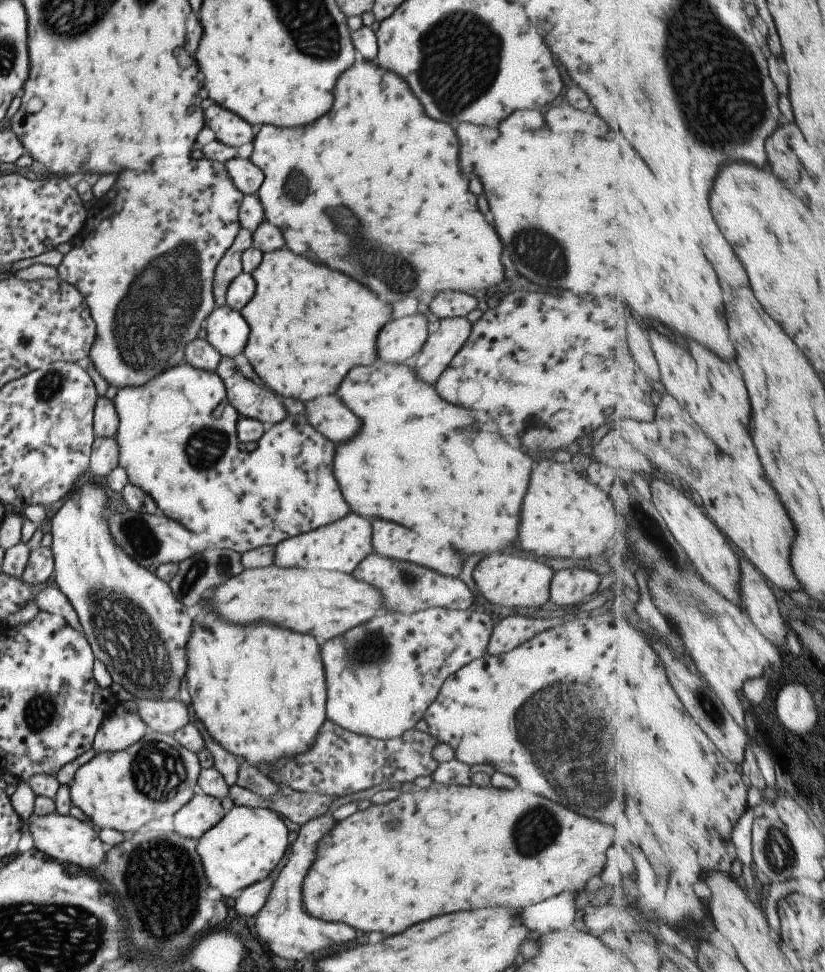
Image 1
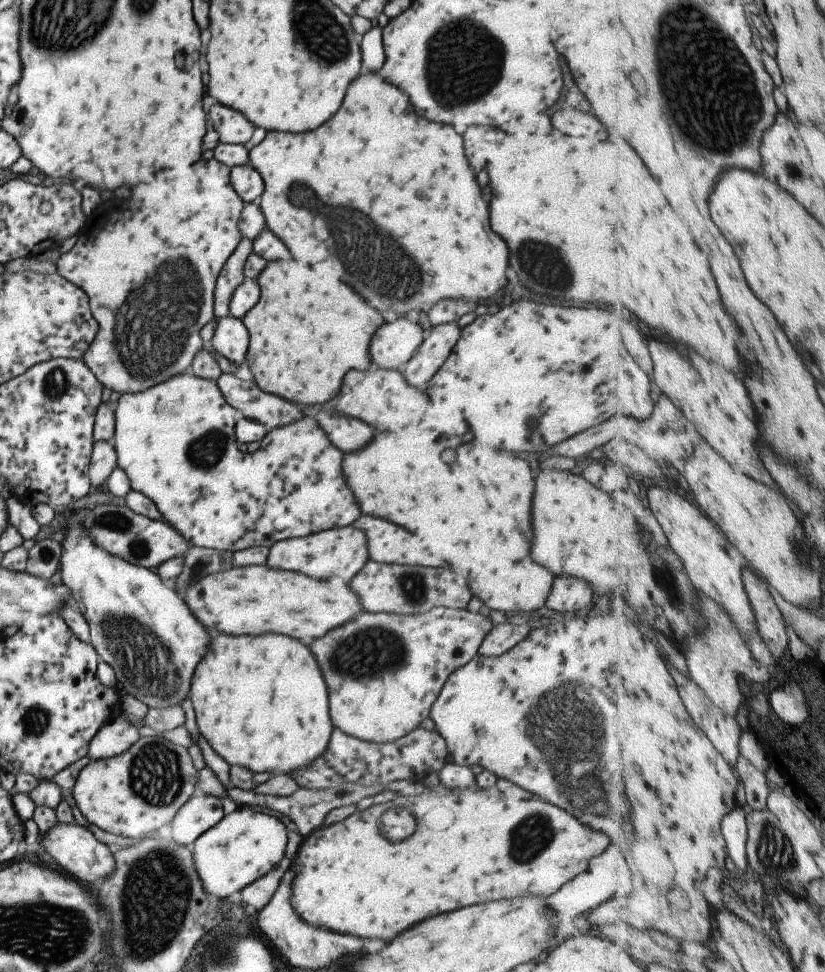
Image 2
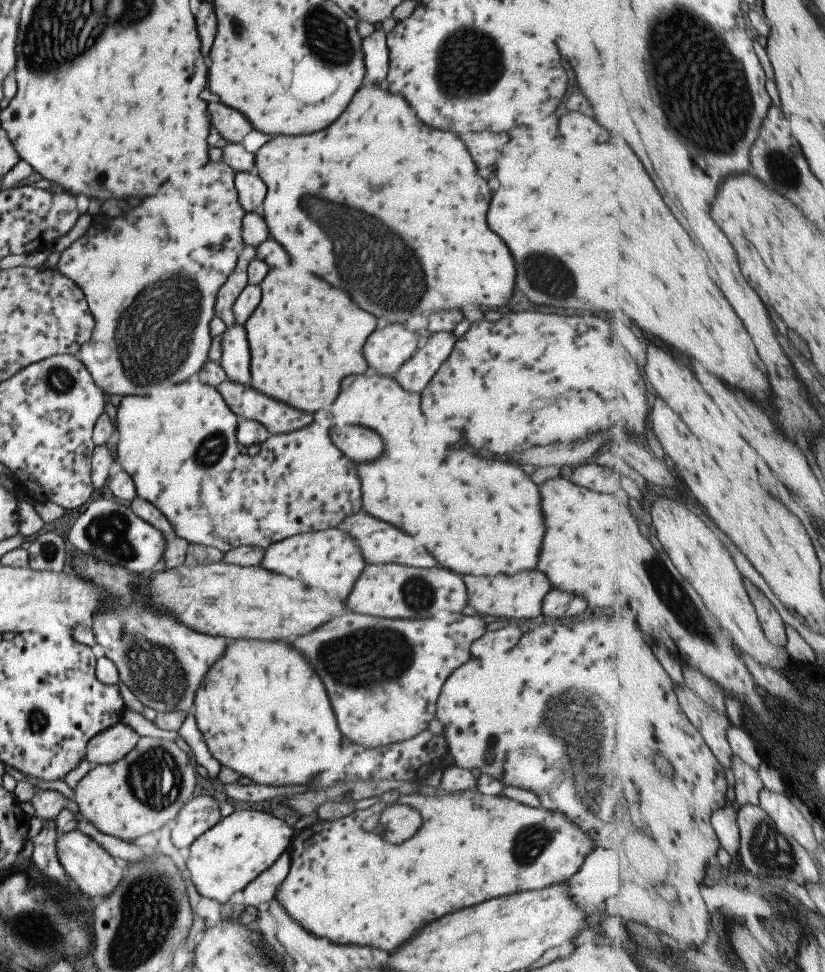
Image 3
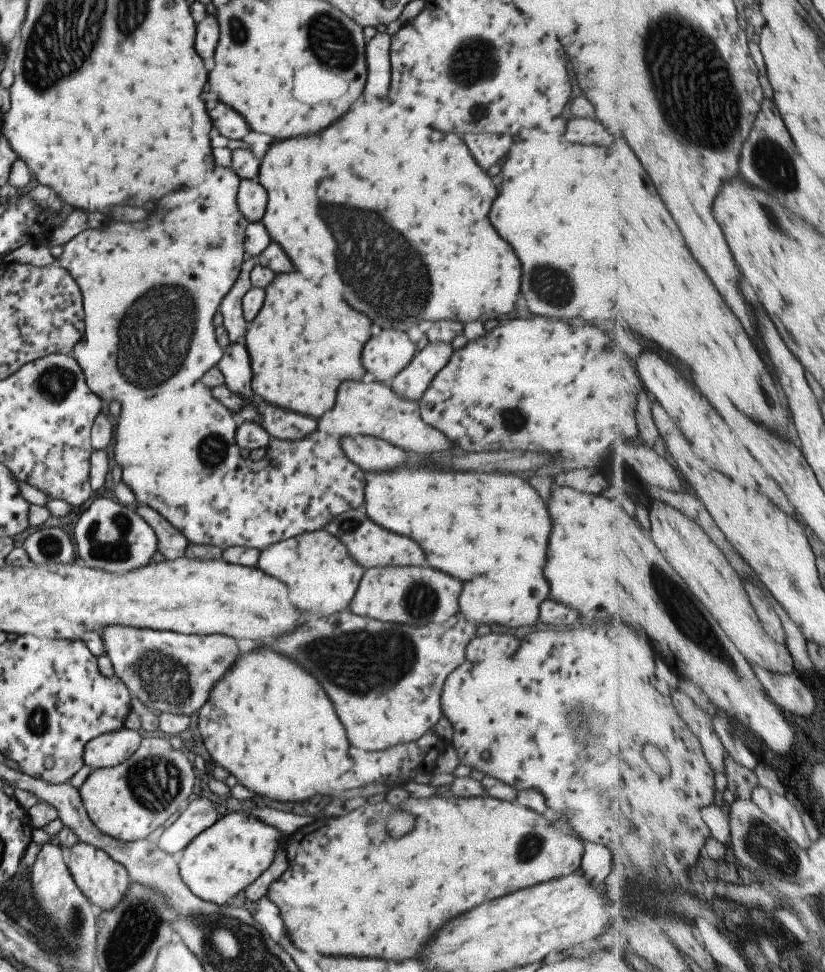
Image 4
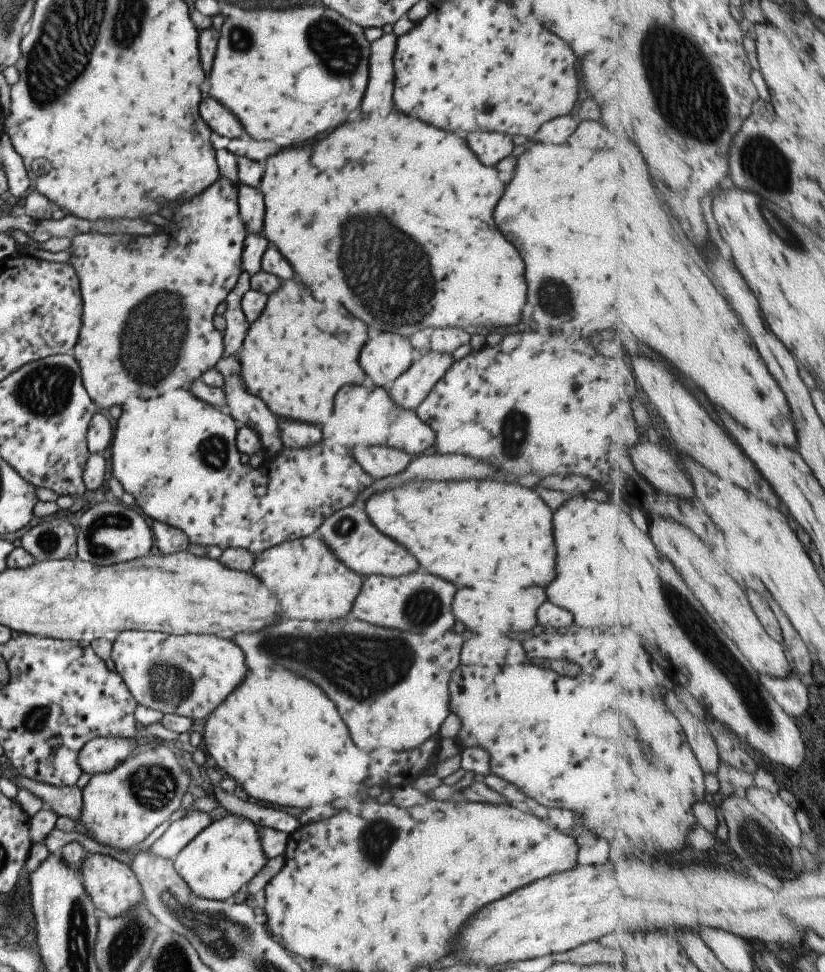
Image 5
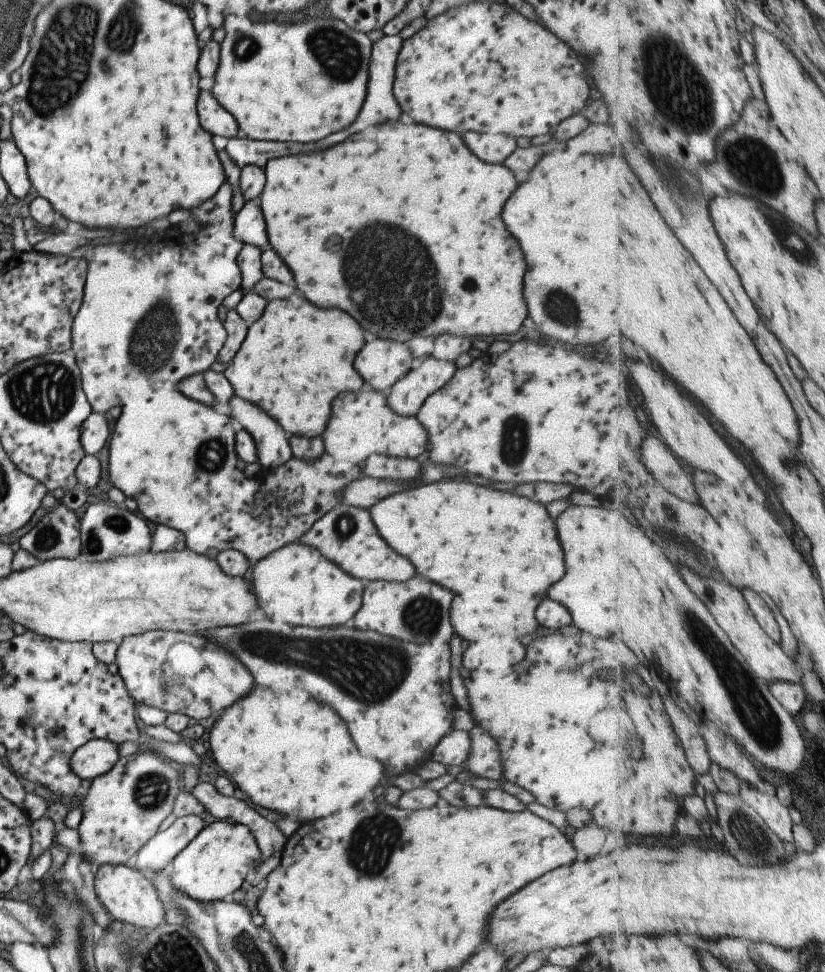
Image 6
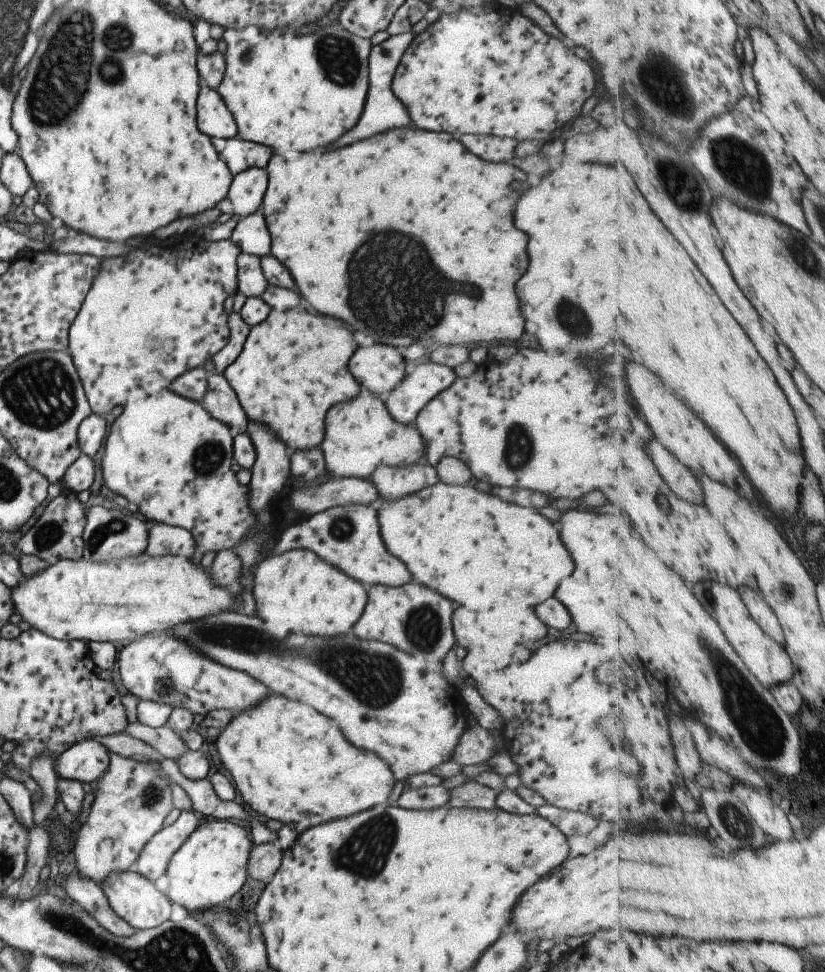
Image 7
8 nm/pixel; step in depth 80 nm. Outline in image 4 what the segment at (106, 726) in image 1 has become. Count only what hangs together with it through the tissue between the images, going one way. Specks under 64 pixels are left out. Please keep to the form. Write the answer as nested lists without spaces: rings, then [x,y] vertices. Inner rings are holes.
[[[126,726],[103,733],[85,743],[82,762],[93,769],[112,767],[127,760],[142,738]]]

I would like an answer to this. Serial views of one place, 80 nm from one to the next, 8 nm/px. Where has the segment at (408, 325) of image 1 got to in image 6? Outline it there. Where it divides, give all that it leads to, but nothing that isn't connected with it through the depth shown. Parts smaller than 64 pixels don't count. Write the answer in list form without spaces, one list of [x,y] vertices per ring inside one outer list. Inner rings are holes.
[[[375,338],[355,354],[353,366],[373,390],[385,394],[411,368],[412,358],[407,344]]]

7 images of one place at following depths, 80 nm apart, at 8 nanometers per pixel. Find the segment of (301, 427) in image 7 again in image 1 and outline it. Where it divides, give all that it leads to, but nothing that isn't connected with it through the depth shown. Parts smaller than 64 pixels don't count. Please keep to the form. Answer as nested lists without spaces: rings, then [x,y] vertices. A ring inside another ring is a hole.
[[[288,248],[265,251],[259,264],[250,272],[255,288],[252,299],[240,310],[250,331],[242,354],[265,388],[285,398],[317,398],[335,392],[343,376],[359,364],[373,364],[375,338],[379,330],[391,320],[391,306],[381,302],[377,294],[369,292],[357,280],[337,270],[317,270],[315,262],[305,254],[293,254]]]

